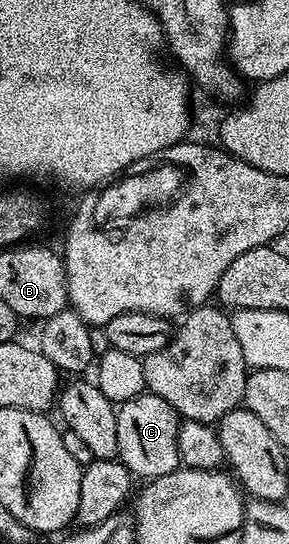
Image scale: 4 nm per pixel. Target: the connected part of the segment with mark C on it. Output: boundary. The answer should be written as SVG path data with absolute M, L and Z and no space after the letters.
M146 390L138 398L119 405L116 409L118 422L118 459L128 467L133 477L155 478L175 472L181 467L178 454L178 430L182 417L170 402Z

